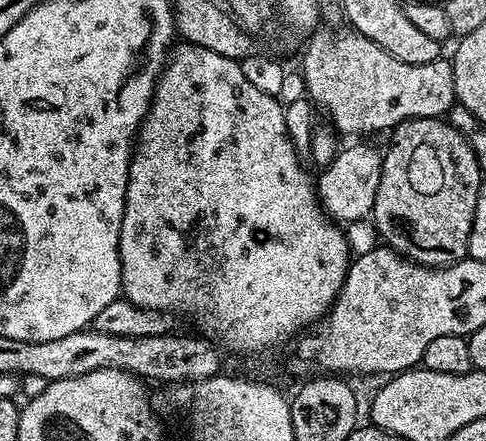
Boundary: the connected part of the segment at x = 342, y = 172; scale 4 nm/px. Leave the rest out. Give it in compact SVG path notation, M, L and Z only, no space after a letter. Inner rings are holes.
M354 142L351 148L343 147L334 156L331 164L325 165L321 169L322 177L317 177L316 191L318 203L322 206L322 211L331 220L339 225L354 224L357 220L362 220L371 215L376 202L376 190L380 186L382 177L382 157L381 151L377 152L366 142Z

